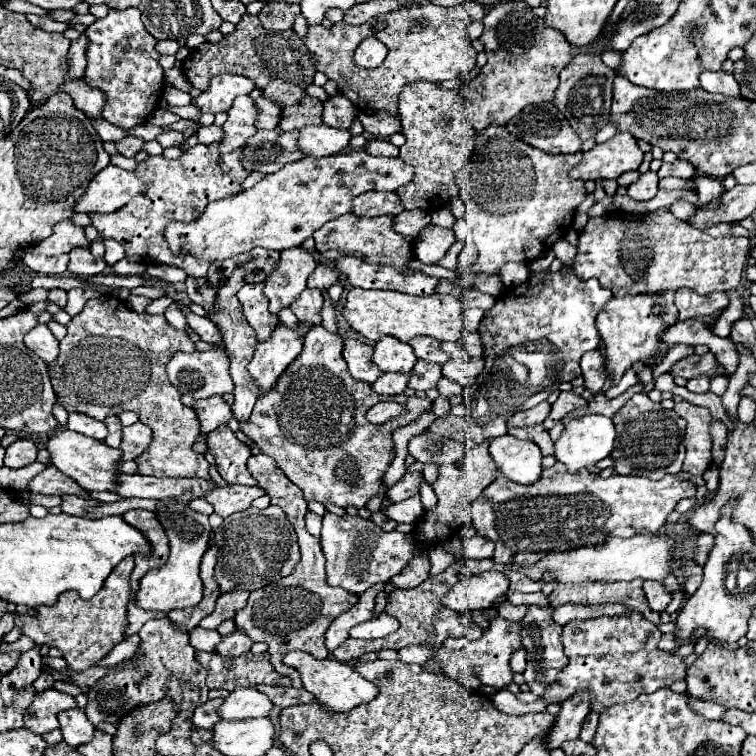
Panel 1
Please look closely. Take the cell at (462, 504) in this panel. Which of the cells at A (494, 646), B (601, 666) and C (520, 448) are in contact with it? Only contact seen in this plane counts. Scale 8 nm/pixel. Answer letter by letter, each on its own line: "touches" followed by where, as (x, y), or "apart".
A: apart
B: apart
C: touches (490, 455)

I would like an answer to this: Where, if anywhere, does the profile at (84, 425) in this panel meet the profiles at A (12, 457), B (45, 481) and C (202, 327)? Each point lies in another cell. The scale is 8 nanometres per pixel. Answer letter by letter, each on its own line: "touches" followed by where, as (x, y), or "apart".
A: apart
B: apart
C: apart

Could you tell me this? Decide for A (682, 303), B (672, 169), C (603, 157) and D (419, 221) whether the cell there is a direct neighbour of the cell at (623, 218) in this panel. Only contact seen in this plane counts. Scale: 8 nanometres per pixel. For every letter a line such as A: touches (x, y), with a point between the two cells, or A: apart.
A: touches (702, 294)
B: apart
C: apart
D: apart

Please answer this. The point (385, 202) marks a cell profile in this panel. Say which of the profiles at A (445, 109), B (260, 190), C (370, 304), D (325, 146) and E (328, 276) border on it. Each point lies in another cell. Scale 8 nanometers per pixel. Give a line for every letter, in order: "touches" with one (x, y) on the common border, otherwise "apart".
A: touches (400, 199)
B: touches (367, 191)
C: apart
D: apart
E: apart

